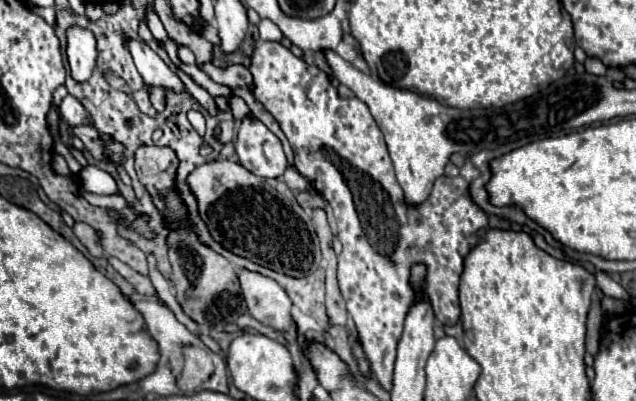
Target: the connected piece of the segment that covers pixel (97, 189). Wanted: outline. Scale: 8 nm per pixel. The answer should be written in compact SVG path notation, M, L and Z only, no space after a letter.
M69 145L69 150L82 165L78 178L80 178L80 184L82 184L84 192L92 192L92 194L114 194L114 192L118 192L116 190L116 182L114 182L114 178L108 172L88 164L82 151L73 148L71 145Z

